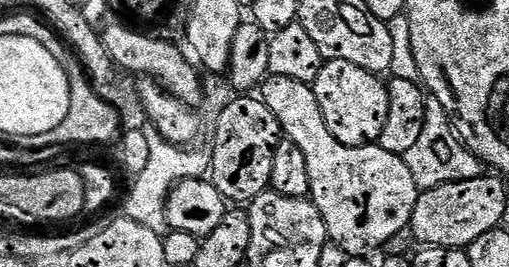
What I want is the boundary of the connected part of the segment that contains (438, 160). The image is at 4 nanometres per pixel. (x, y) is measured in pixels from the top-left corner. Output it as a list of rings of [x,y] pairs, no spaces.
[[[431,97],[426,101],[425,123],[420,138],[416,139],[415,146],[403,154],[403,157],[413,179],[416,180],[416,185],[422,191],[448,182],[470,180],[481,176],[484,171],[478,157],[463,144],[446,108],[439,100]]]

